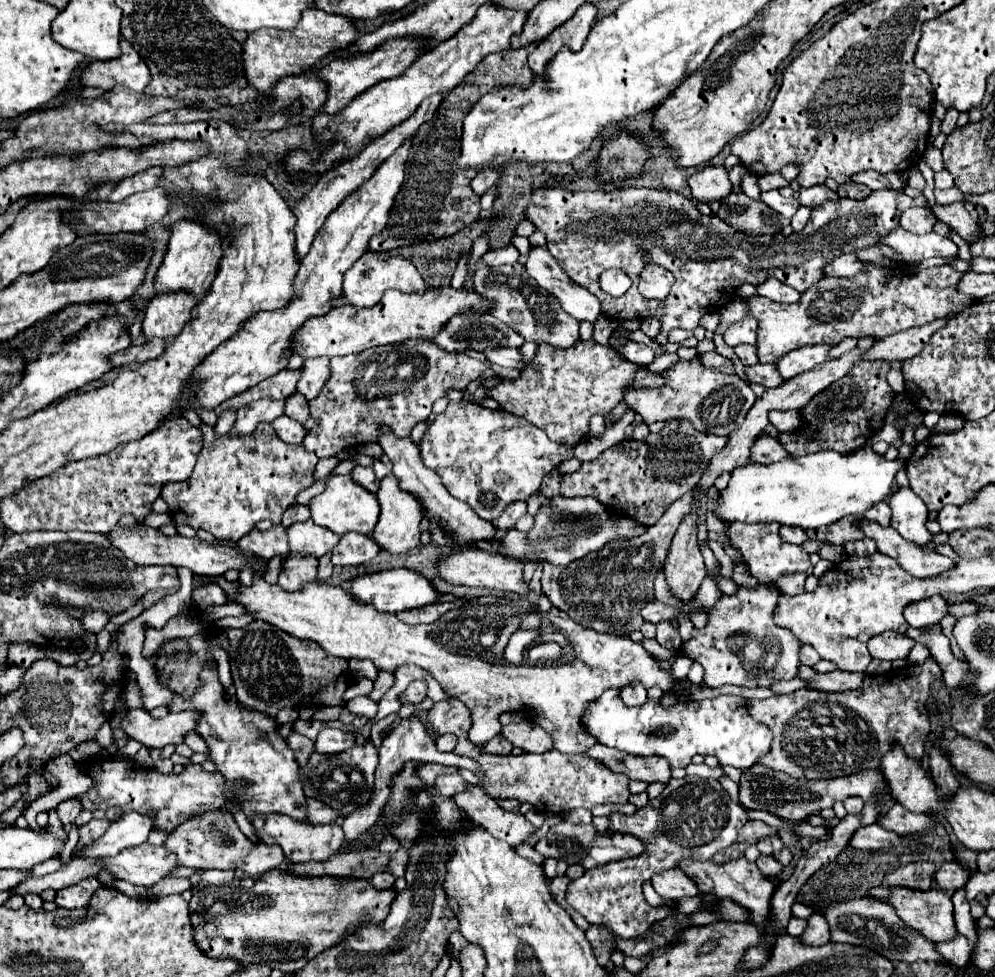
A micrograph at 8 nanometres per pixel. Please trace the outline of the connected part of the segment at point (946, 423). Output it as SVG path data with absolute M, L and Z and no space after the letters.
M944 414L936 426L936 434L940 432L956 432L964 426L964 418L962 416L954 416L954 414Z

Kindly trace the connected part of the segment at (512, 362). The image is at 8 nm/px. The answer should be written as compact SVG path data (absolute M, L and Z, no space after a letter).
M486 348L484 356L488 358L488 362L504 366L504 368L516 368L520 362L520 350L518 348Z

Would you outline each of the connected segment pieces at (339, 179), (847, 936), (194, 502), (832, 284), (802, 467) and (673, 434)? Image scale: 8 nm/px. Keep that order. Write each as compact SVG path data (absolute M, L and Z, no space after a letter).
M436 94L436 96L428 98L428 100L424 100L424 102L420 104L420 108L418 108L408 120L404 120L402 124L398 124L396 128L392 128L390 132L386 132L384 138L380 136L380 138L372 140L372 144L368 144L368 148L364 148L364 152L360 152L358 158L348 160L348 162L342 162L342 164L338 164L334 170L330 170L328 174L324 174L324 176L318 180L318 184L298 202L298 206L294 208L294 214L296 214L296 220L298 220L298 222L296 222L296 238L298 238L298 240L296 240L296 250L298 250L298 258L304 258L304 256L308 254L308 248L310 248L310 244L312 244L316 232L320 230L320 226L324 224L324 220L328 218L328 214L330 214L332 210L336 210L336 208L340 206L340 202L342 202L346 196L350 196L356 188L360 188L360 186L368 180L368 176L372 176L372 174L376 172L378 164L384 162L388 156L392 156L392 154L396 152L396 148L400 148L400 146L404 144L404 140L412 138L412 136L416 134L416 130L420 128L420 124L428 122L428 120L434 116L434 112L436 112L436 108L438 108L438 104L440 104L440 96L442 96L442 94Z
M858 898L840 902L834 906L828 906L822 916L828 920L832 938L830 942L846 942L846 944L860 944L866 946L878 954L882 954L888 960L940 960L942 956L934 950L934 944L930 940L924 940L916 930L908 928L896 914L894 908L886 902L878 902L872 898Z
M204 422L200 424L200 430L204 432L204 446L200 450L198 464L196 464L192 476L186 482L166 484L164 492L162 492L162 498L170 506L170 514L176 524L186 522L194 530L206 530L220 540L228 538L228 540L238 542L260 520L270 520L272 524L280 524L282 514L292 504L296 504L298 492L302 492L314 484L312 474L314 474L318 456L314 452L304 450L302 446L282 442L268 422L256 426L254 434L248 434L248 436L228 436L228 434L216 436L214 426L204 424Z
M862 262L862 272L852 276L852 278L822 278L818 284L808 288L802 294L820 294L820 304L812 304L808 300L798 300L794 304L776 304L760 295L752 296L746 300L748 304L748 316L758 322L758 358L760 364L776 364L784 354L790 350L808 346L808 344L830 344L836 346L844 338L852 336L856 340L864 336L872 336L876 340L886 338L896 332L904 332L914 326L926 326L932 320L938 318L948 318L964 308L976 304L974 296L966 296L958 292L958 282L964 276L962 272L942 266L942 268L926 268L926 270L916 270L916 272L906 272L902 266L876 266L872 262Z
M870 446L848 456L840 456L834 450L820 450L798 458L784 458L768 466L750 462L738 466L732 472L730 484L718 490L718 502L712 514L720 518L724 526L732 522L778 522L804 530L828 526L844 516L862 516L872 504L886 500L892 494L894 476L904 464L904 460L886 460Z
M668 420L658 434L648 434L644 440L624 440L596 460L582 462L580 470L562 476L562 496L594 496L610 512L628 516L644 526L652 526L684 492L696 488L714 452L724 448L728 440L698 432L690 422Z

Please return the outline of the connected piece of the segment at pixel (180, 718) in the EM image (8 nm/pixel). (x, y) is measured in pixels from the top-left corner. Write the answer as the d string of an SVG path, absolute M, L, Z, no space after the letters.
M134 708L120 720L120 730L146 748L164 748L166 744L180 744L186 732L196 730L196 714L170 712L164 718L152 718L148 710Z

